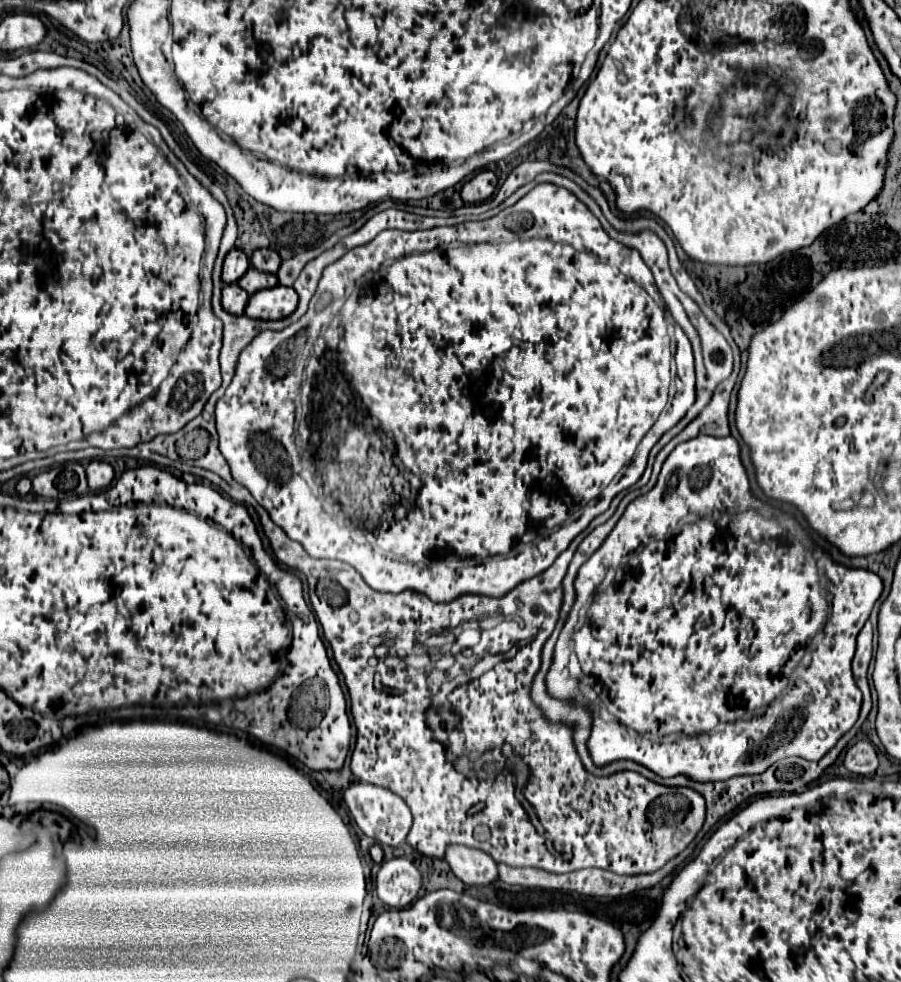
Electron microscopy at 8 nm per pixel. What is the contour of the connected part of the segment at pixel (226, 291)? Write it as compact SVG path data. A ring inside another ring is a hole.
M236 283L222 287L222 307L224 307L224 311L240 315L240 313L244 313L246 303L248 303L248 293L242 287L238 287Z

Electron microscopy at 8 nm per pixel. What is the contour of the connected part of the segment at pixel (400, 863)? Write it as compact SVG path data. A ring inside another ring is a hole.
M394 857L380 865L380 871L376 875L376 893L380 901L390 905L392 909L408 907L416 899L420 887L420 871L410 859Z

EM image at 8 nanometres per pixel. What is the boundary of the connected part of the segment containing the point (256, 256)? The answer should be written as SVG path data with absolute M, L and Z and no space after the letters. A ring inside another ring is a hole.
M256 249L250 257L250 263L254 269L264 273L276 273L280 267L280 255L272 249Z

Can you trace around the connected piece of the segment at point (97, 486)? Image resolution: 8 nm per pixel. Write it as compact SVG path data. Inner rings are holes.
M90 461L86 465L86 475L88 475L90 489L100 491L100 489L106 489L114 479L114 469L106 461Z

